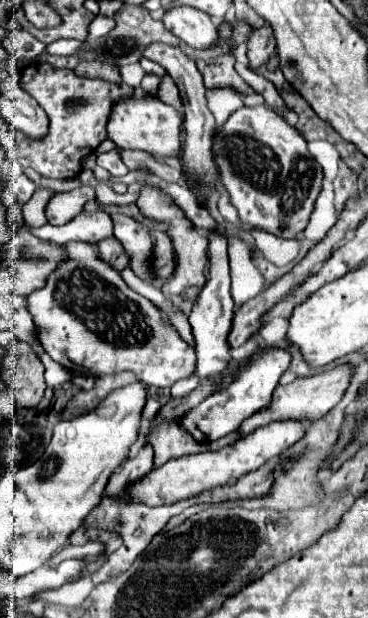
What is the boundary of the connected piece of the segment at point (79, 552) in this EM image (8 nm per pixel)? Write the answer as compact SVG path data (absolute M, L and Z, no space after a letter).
M89 540L85 546L69 546L57 552L51 558L51 564L59 564L59 560L67 560L67 558L97 558L97 556L103 556L105 552L107 552L107 546L103 542Z

